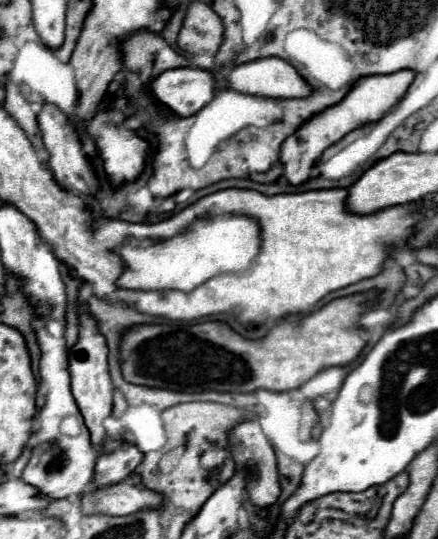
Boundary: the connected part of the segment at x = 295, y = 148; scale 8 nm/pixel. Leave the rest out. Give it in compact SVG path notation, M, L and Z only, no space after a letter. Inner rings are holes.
M409 69L391 73L391 75L371 75L371 77L363 77L361 81L357 81L353 85L353 89L347 93L347 97L337 103L335 107L329 107L327 111L315 115L313 119L309 119L303 127L299 127L297 133L293 133L281 147L281 161L285 167L283 177L291 183L291 185L301 185L309 179L311 167L315 165L315 159L333 143L337 143L343 135L347 135L349 131L377 121L381 119L407 91L407 87L411 85L415 73Z

